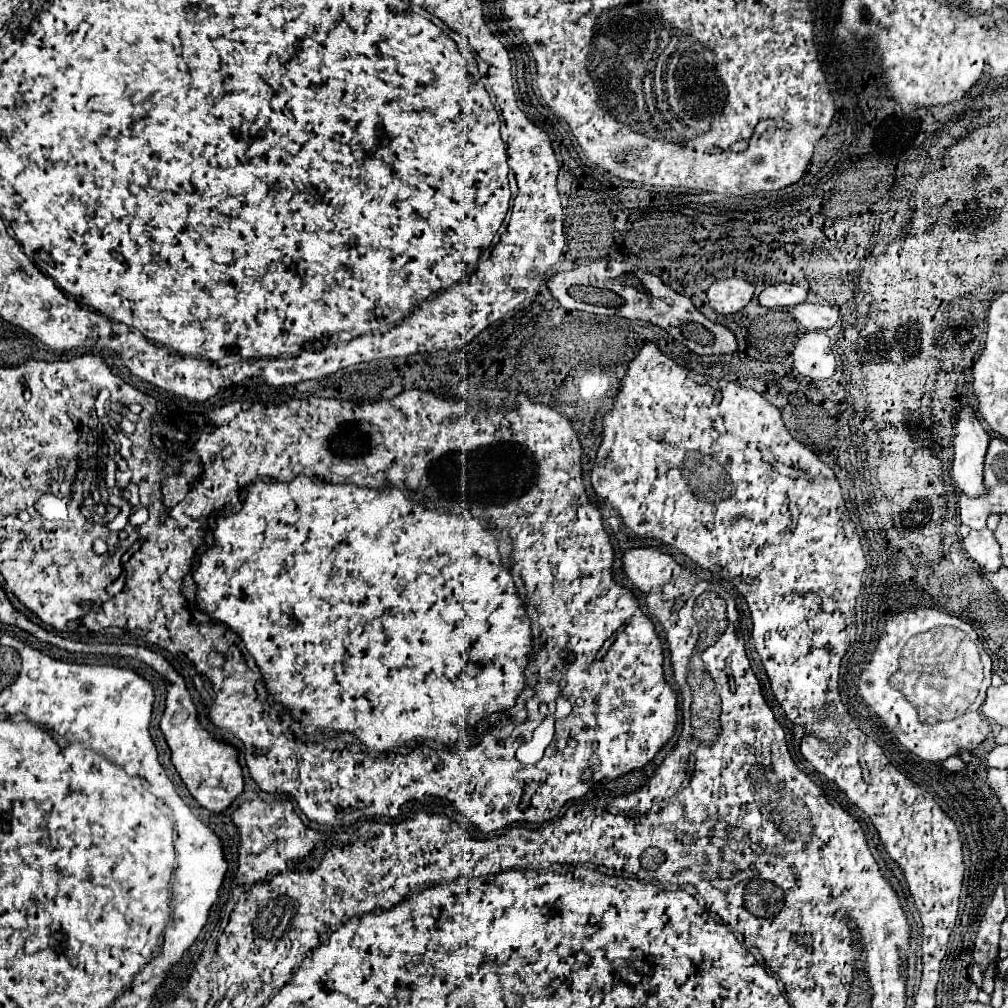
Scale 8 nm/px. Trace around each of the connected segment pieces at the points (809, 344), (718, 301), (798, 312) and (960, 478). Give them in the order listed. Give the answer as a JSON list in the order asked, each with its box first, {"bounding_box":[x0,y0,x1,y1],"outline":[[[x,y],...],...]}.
[{"bounding_box":[794,332,836,380],"outline":[[[824,332],[804,334],[794,348],[794,368],[812,380],[826,380],[836,372],[836,356]]]},{"bounding_box":[708,278,754,314],"outline":[[[724,278],[708,288],[710,306],[718,314],[740,312],[754,296],[754,286],[744,278]]]},{"bounding_box":[794,302,838,330],"outline":[[[802,302],[794,306],[794,318],[806,328],[806,330],[828,330],[838,320],[838,310],[826,304],[808,304]]]},{"bounding_box":[952,406,990,498],"outline":[[[964,406],[962,412],[958,414],[958,424],[956,424],[952,476],[958,488],[970,498],[982,496],[982,492],[986,492],[984,456],[988,450],[988,442],[990,436],[982,428],[982,424],[976,422],[974,410],[970,406]]]}]

